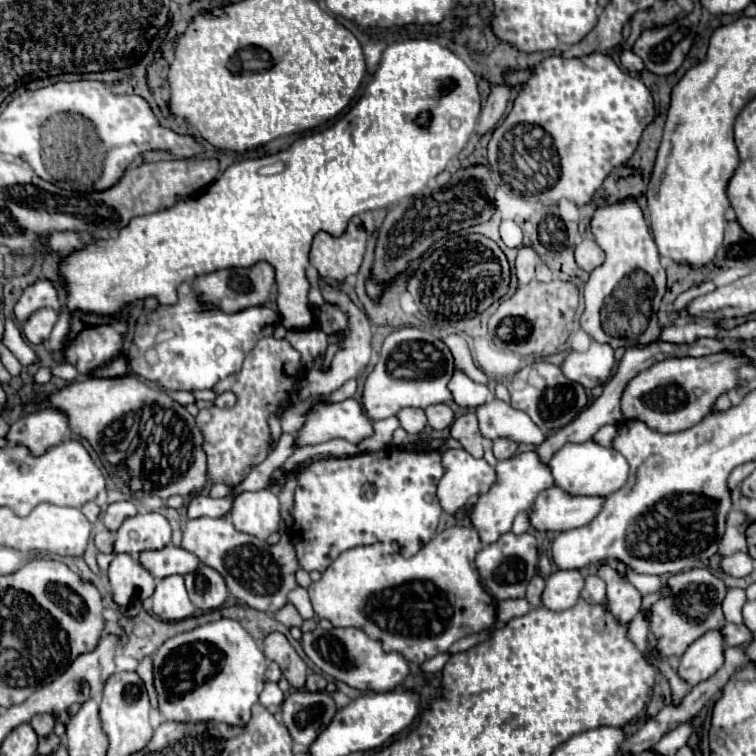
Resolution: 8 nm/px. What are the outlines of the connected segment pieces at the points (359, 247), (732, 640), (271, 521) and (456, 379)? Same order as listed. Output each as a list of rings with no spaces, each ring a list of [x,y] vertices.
[[[353,217],[341,237],[319,231],[313,239],[309,261],[323,277],[343,281],[347,275],[357,273],[365,255],[367,233],[359,217]]]
[[[725,623],[721,629],[723,629],[723,635],[727,637],[727,647],[745,645],[745,643],[751,643],[753,641],[753,633],[745,625]]]
[[[261,489],[255,493],[241,493],[231,509],[231,521],[235,529],[267,539],[273,531],[277,531],[281,519],[281,505],[277,495],[271,489]]]
[[[455,371],[453,379],[449,381],[449,389],[453,393],[455,403],[461,405],[461,407],[467,407],[467,409],[475,409],[475,407],[487,403],[487,399],[489,399],[487,385],[481,385],[481,383],[471,381],[461,371]]]

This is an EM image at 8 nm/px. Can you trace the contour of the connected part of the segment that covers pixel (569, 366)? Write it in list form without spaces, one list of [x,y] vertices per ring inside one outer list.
[[[593,341],[585,353],[569,353],[561,365],[563,373],[571,381],[579,381],[585,389],[605,385],[615,373],[615,351],[607,343]]]

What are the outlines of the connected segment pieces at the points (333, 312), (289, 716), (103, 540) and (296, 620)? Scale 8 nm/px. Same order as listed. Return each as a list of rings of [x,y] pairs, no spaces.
[[[325,303],[323,307],[319,307],[321,311],[315,313],[317,325],[319,329],[323,329],[327,335],[335,335],[341,329],[347,329],[347,315],[341,313],[335,305]]]
[[[293,691],[281,705],[281,721],[287,725],[293,741],[309,747],[337,715],[337,703],[327,691]]]
[[[101,531],[95,535],[95,545],[101,553],[113,553],[113,543],[115,543],[115,533],[113,531]]]
[[[287,602],[285,606],[276,613],[275,618],[287,627],[301,627],[303,623],[301,616],[290,602]]]

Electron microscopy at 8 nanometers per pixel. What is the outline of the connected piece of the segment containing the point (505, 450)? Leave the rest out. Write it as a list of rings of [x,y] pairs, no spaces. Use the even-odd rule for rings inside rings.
[[[499,439],[499,441],[493,441],[493,453],[495,457],[501,461],[501,459],[509,459],[517,453],[517,445],[515,441],[507,441],[507,439]]]

